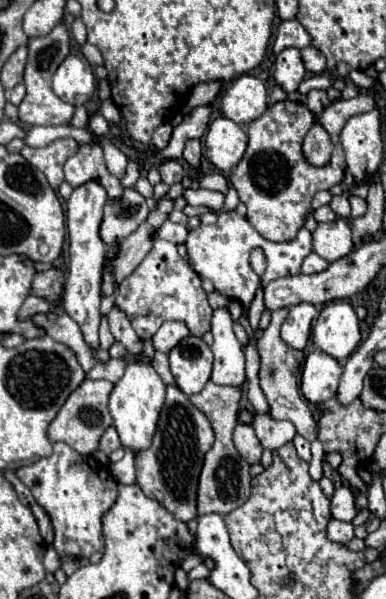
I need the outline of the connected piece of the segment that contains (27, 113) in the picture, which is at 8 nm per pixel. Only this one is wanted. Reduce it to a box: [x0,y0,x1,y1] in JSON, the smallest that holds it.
[19,23,75,125]

